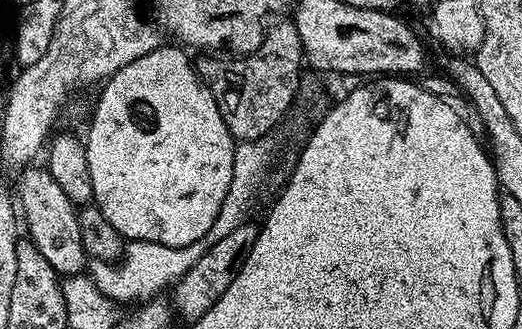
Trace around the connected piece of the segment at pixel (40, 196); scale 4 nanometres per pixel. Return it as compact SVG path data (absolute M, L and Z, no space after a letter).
M28 167L17 183L18 209L23 220L28 220L27 236L46 255L50 267L56 269L60 275L80 275L86 269L86 254L82 243L82 231L80 230L80 214L77 206L72 204L66 191L54 183L54 175L48 173L47 168Z

